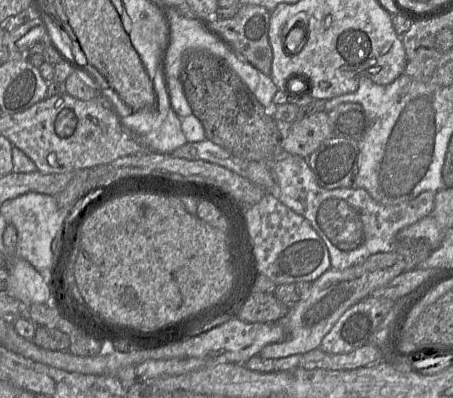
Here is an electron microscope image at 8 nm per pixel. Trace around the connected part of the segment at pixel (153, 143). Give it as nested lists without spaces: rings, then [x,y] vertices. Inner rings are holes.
[[[172,107],[165,121],[146,135],[134,135],[142,144],[144,151],[171,153],[188,141],[181,129],[181,118]]]

